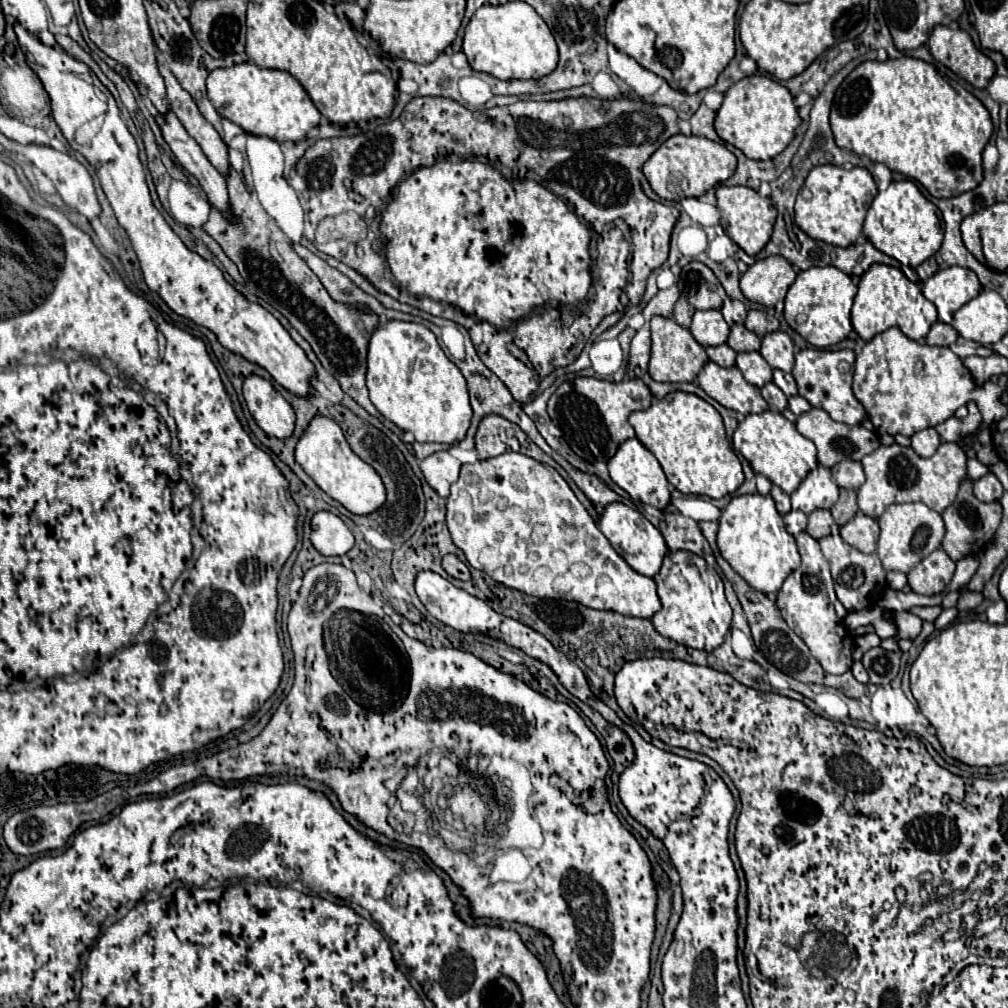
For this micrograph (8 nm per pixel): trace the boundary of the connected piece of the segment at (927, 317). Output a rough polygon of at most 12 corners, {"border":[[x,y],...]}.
{"border":[[872,264],[852,326],[862,340],[892,326],[922,340],[934,304],[902,270]]}

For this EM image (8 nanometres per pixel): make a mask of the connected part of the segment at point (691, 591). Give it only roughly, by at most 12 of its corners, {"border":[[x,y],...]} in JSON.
{"border":[[692,552],[654,576],[654,628],[714,652],[730,630],[722,578]]}

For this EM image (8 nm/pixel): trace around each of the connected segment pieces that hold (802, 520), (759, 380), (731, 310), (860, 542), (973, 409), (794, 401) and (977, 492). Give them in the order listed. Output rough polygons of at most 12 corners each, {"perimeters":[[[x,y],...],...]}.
{"perimeters":[[[798,510],[784,514],[790,534],[806,530],[808,516]],[[740,352],[736,366],[758,388],[772,380],[760,352]],[[726,300],[722,306],[728,324],[746,320],[746,306],[740,300]],[[858,512],[840,536],[860,552],[876,552],[878,522]],[[968,402],[968,416],[950,417],[936,426],[942,440],[958,443],[976,432],[982,422],[976,402]],[[790,396],[788,408],[792,414],[808,412],[810,406],[802,396]],[[992,472],[974,480],[974,496],[1000,500],[1002,484]]]}

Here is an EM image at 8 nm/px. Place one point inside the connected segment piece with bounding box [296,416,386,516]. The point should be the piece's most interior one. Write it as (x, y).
(323, 452)

